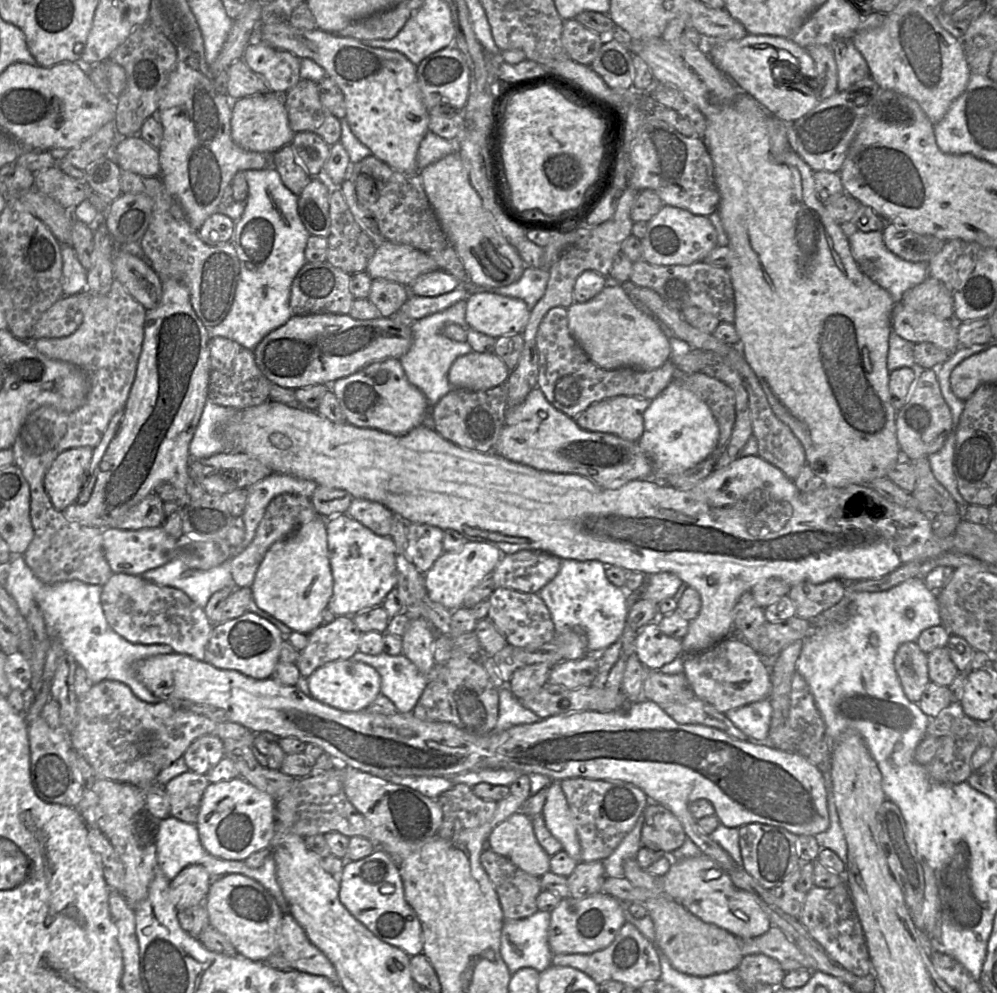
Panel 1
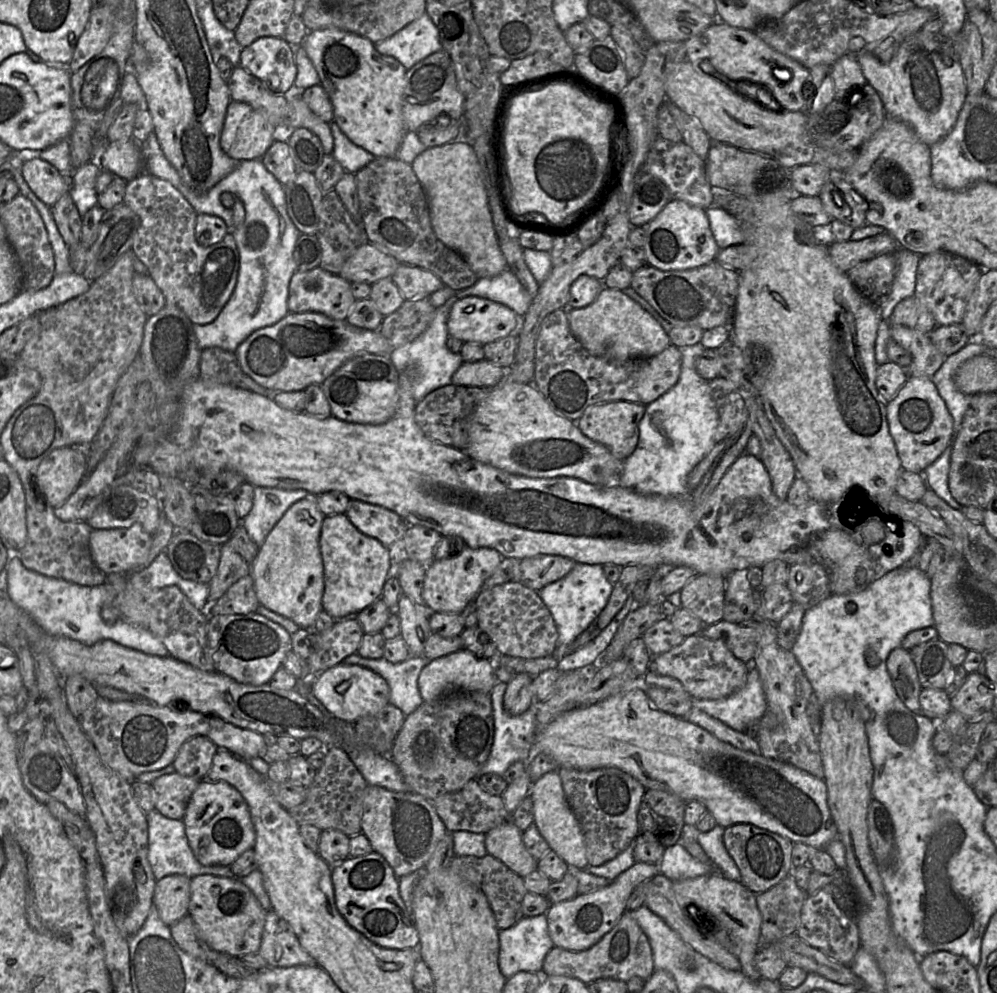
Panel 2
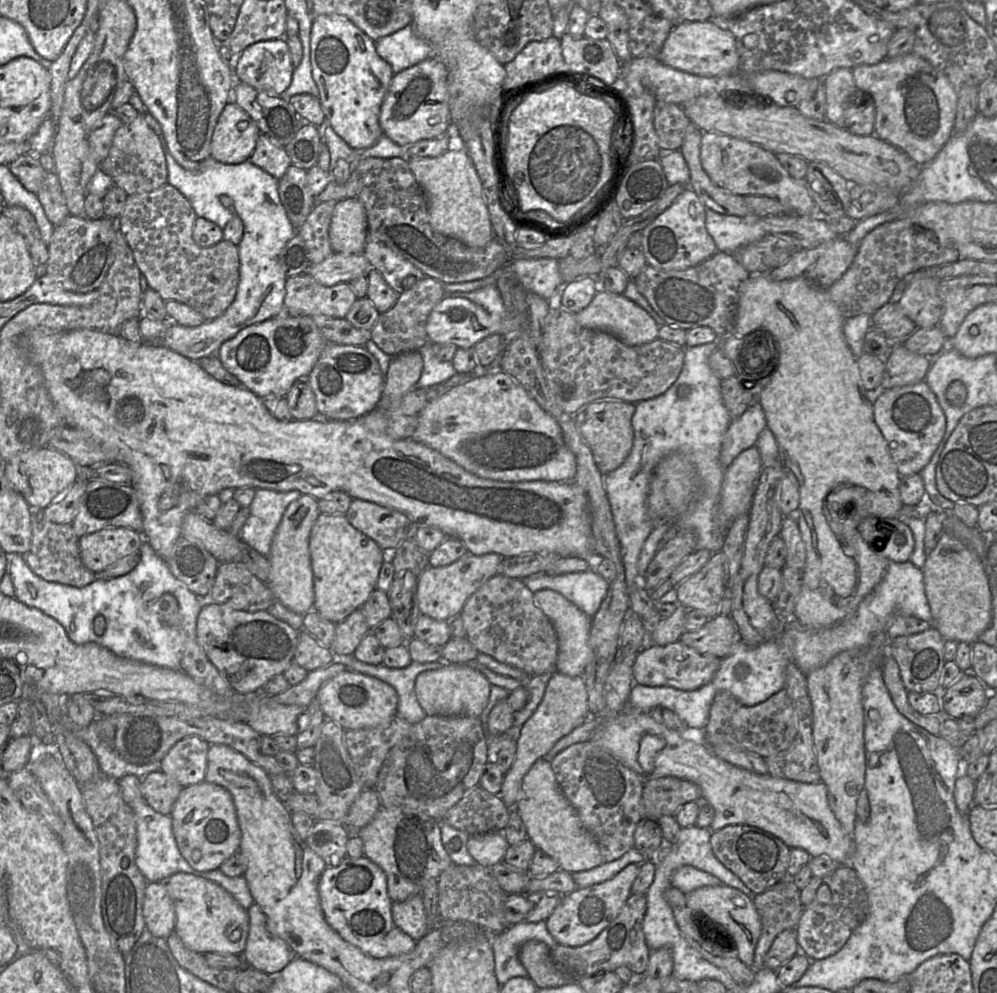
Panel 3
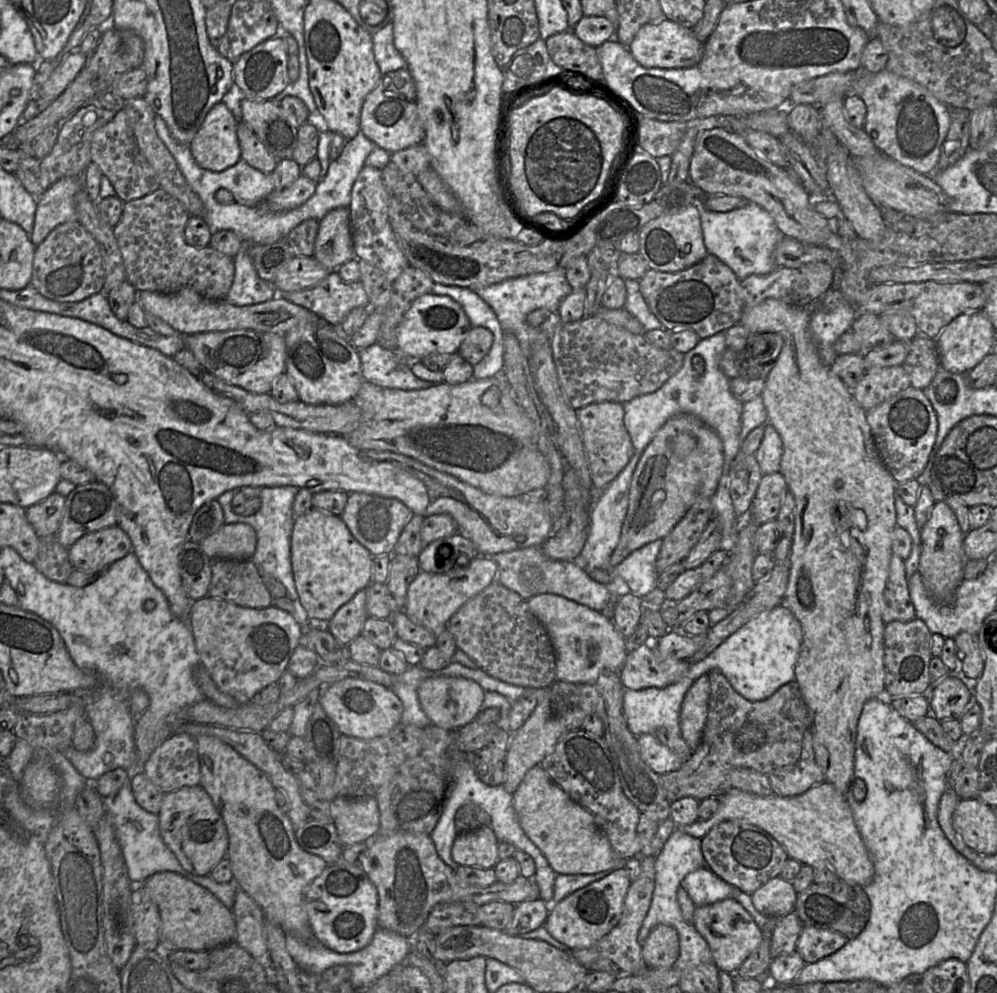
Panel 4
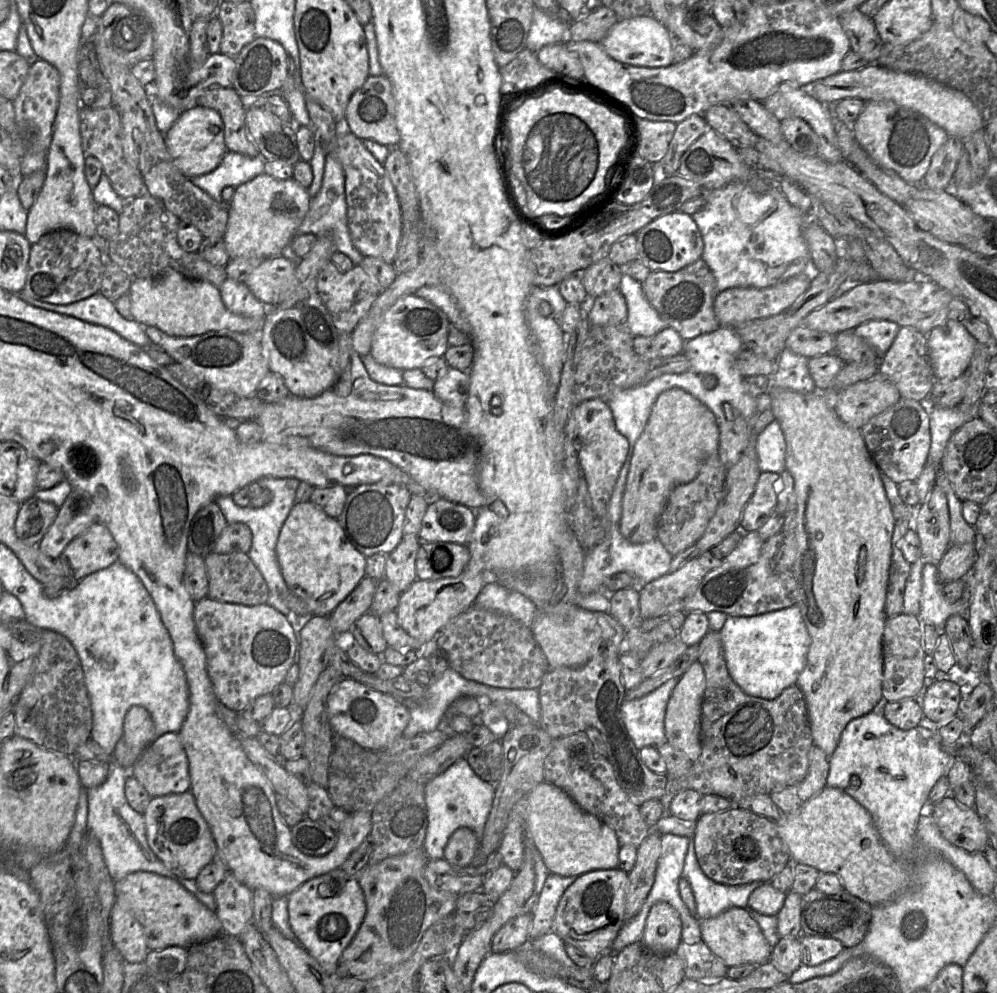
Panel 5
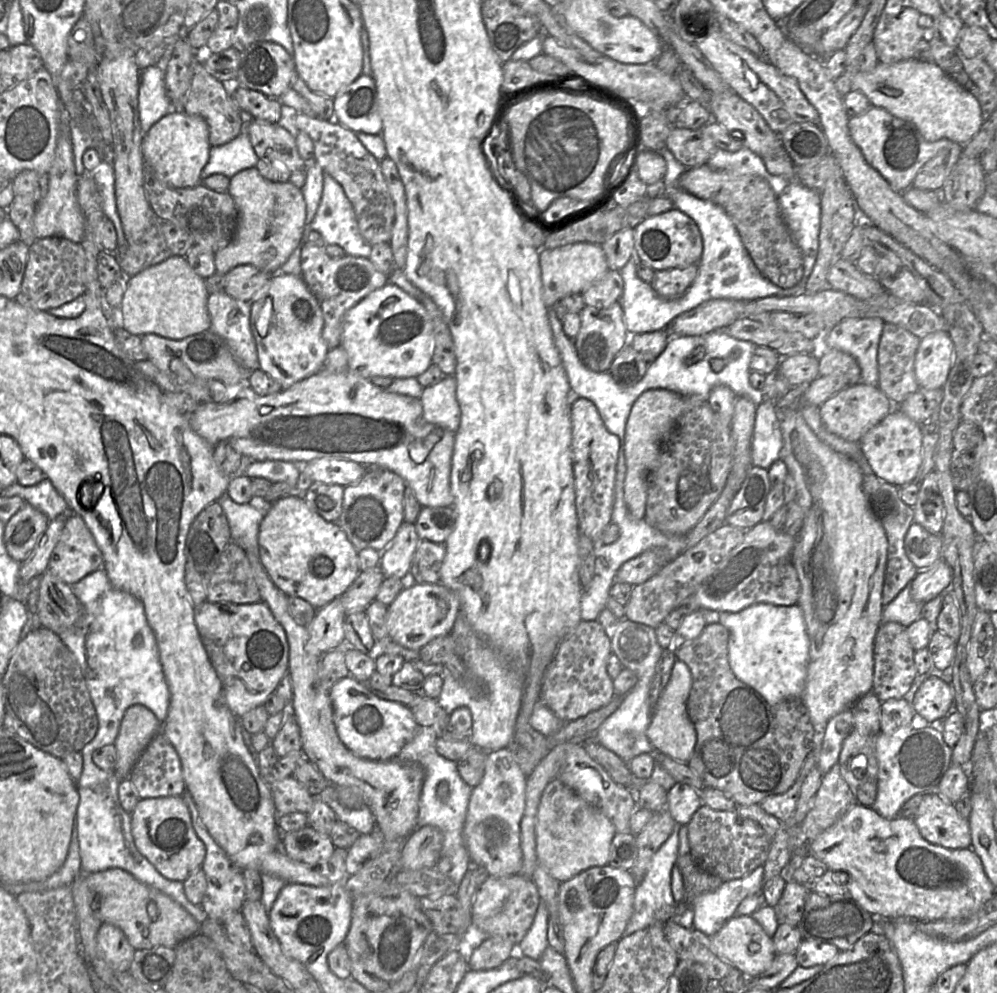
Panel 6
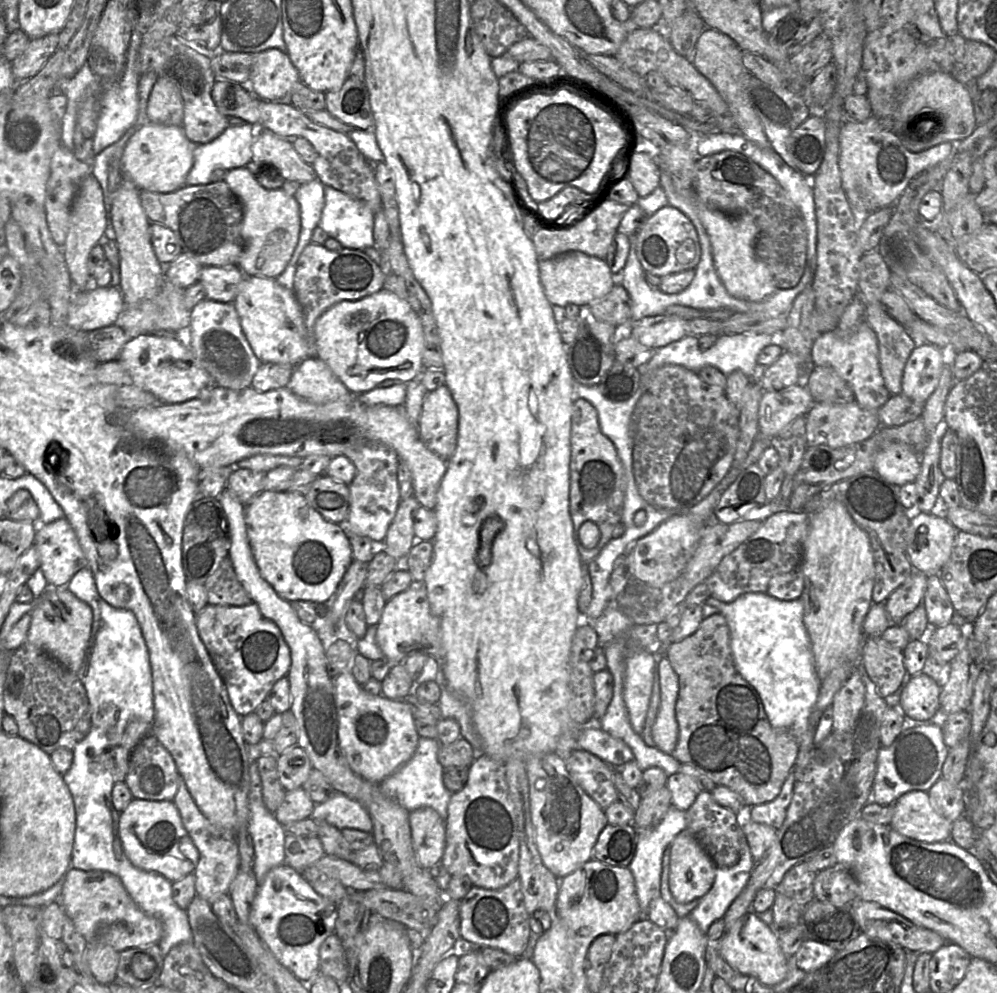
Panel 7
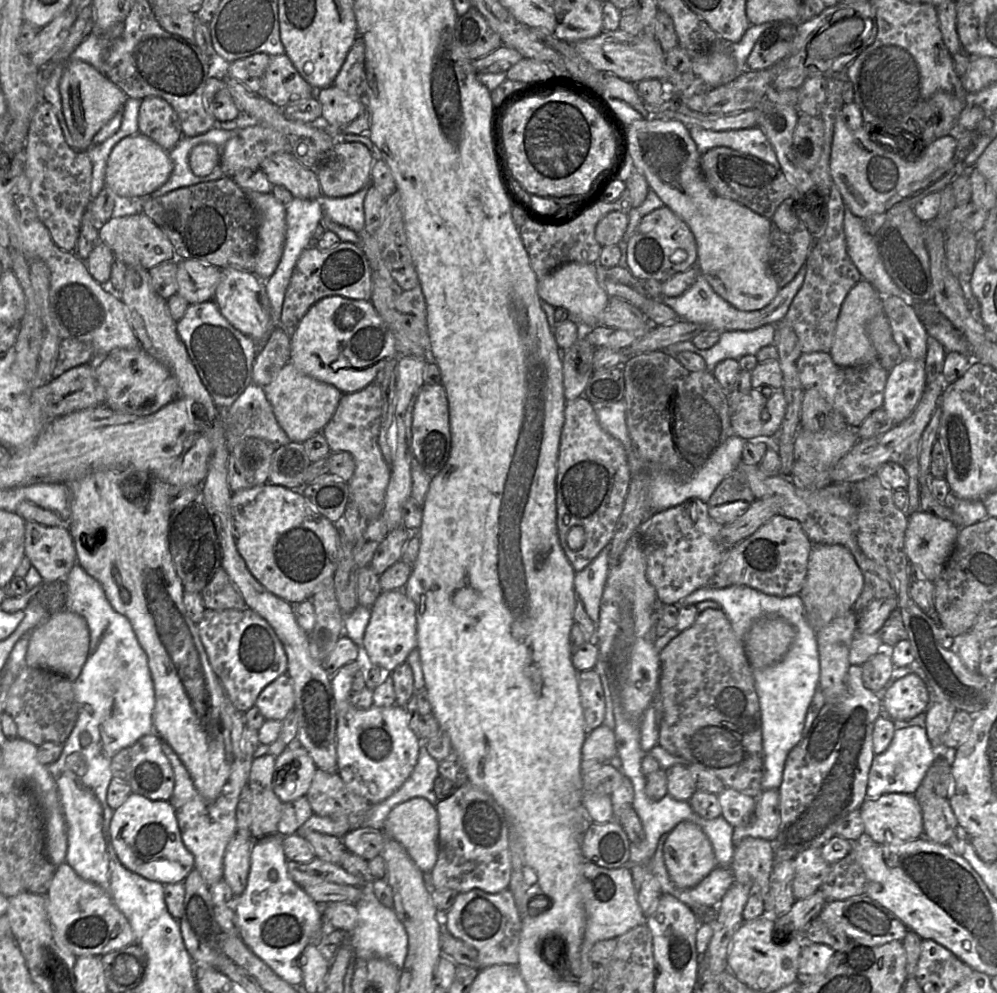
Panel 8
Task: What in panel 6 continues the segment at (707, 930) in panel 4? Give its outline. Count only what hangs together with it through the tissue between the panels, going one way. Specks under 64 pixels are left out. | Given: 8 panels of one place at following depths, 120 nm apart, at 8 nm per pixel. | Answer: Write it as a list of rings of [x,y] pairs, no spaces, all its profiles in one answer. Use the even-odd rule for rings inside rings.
[[[734,915],[710,938],[713,952],[747,977],[765,972],[775,958],[773,939],[750,915]]]

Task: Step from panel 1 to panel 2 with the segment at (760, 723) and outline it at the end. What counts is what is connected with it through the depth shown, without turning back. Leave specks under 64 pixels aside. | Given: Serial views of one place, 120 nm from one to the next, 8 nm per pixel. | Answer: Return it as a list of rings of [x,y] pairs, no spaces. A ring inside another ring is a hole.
[[[753,665],[745,685],[737,692],[716,700],[692,697],[692,704],[739,732],[750,732],[768,709],[759,672]]]

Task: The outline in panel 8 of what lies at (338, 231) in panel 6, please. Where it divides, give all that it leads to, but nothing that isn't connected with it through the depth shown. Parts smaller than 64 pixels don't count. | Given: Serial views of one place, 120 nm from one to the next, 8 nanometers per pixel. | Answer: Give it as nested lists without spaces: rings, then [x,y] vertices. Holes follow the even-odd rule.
[[[372,183],[358,192],[339,198],[321,196],[323,213],[337,224],[359,233],[365,228],[364,199]]]

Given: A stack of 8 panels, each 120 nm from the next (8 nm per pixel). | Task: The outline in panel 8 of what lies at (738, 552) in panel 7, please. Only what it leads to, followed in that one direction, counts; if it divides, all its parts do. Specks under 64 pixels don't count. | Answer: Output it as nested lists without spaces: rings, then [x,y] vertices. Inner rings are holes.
[[[776,514],[726,553],[716,575],[726,579],[730,586],[743,585],[778,597],[797,595],[801,593],[804,586],[811,548],[812,543],[797,520]]]

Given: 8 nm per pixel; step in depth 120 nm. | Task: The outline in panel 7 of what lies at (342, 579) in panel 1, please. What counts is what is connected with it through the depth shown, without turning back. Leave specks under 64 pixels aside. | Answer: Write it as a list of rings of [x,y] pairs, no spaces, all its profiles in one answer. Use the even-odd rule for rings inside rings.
[[[262,491],[245,505],[247,535],[261,576],[283,599],[324,605],[353,562],[349,538],[340,523],[330,523],[300,493]]]

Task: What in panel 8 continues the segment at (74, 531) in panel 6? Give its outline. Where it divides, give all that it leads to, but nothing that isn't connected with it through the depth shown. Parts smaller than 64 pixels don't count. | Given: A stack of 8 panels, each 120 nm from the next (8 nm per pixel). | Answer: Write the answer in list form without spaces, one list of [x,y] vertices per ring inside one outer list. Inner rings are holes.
[[[25,521],[24,556],[34,567],[43,582],[65,579],[77,564],[76,551],[69,528],[66,525],[46,527],[36,522]]]

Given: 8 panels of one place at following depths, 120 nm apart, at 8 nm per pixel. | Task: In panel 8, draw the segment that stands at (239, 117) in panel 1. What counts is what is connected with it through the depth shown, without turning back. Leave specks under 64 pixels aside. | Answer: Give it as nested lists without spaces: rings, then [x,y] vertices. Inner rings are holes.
[[[135,134],[122,139],[111,151],[105,172],[105,187],[118,198],[146,198],[163,186],[173,171],[170,152],[150,138]]]

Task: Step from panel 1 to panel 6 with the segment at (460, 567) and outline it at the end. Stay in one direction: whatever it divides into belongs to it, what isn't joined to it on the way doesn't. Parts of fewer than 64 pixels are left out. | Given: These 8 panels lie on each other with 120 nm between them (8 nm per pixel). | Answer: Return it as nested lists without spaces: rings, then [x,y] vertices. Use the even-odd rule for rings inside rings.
[[[409,582],[388,606],[388,637],[410,650],[418,651],[436,637],[450,634],[460,612],[459,596],[441,583]]]

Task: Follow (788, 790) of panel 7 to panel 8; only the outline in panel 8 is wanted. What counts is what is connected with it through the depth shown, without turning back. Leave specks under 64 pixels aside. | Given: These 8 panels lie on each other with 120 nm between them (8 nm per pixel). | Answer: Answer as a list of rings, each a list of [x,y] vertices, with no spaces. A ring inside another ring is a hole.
[[[778,789],[762,791],[757,798],[754,820],[746,826],[734,828],[733,845],[736,847],[746,837],[774,842],[779,831],[780,820]]]

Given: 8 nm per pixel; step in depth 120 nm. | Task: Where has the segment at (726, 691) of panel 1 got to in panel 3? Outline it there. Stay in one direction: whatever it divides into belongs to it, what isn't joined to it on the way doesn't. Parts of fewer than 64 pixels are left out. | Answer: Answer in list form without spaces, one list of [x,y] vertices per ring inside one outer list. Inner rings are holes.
[[[680,641],[665,646],[648,642],[636,656],[632,666],[632,677],[634,684],[692,691],[708,684],[719,669],[720,663],[720,658],[701,654]]]

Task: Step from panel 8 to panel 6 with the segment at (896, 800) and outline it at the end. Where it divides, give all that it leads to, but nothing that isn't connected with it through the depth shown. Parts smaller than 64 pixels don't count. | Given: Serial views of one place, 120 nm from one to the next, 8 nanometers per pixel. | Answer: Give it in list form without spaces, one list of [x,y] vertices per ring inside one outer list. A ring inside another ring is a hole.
[[[924,792],[914,816],[922,837],[931,844],[949,849],[971,848],[968,819],[963,819],[953,803],[936,792]]]

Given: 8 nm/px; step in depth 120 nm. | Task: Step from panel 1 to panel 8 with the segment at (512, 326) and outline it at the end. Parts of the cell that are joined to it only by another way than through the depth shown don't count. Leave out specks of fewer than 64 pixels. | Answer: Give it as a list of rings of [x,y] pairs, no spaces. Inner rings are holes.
[[[330,296],[326,297],[316,304],[314,304],[304,315],[302,320],[297,326],[297,329],[295,330],[294,334],[290,337],[290,361],[296,369],[298,369],[303,374],[318,380],[320,382],[329,384],[337,388],[342,394],[351,394],[354,392],[358,392],[365,387],[367,387],[369,384],[374,382],[376,374],[379,370],[384,369],[385,363],[387,360],[392,358],[398,358],[398,353],[396,350],[396,342],[395,337],[387,324],[384,322],[384,320],[381,318],[381,316],[378,314],[374,306],[372,305],[371,301],[365,301],[365,300],[354,300],[354,299],[348,299],[341,296]]]

